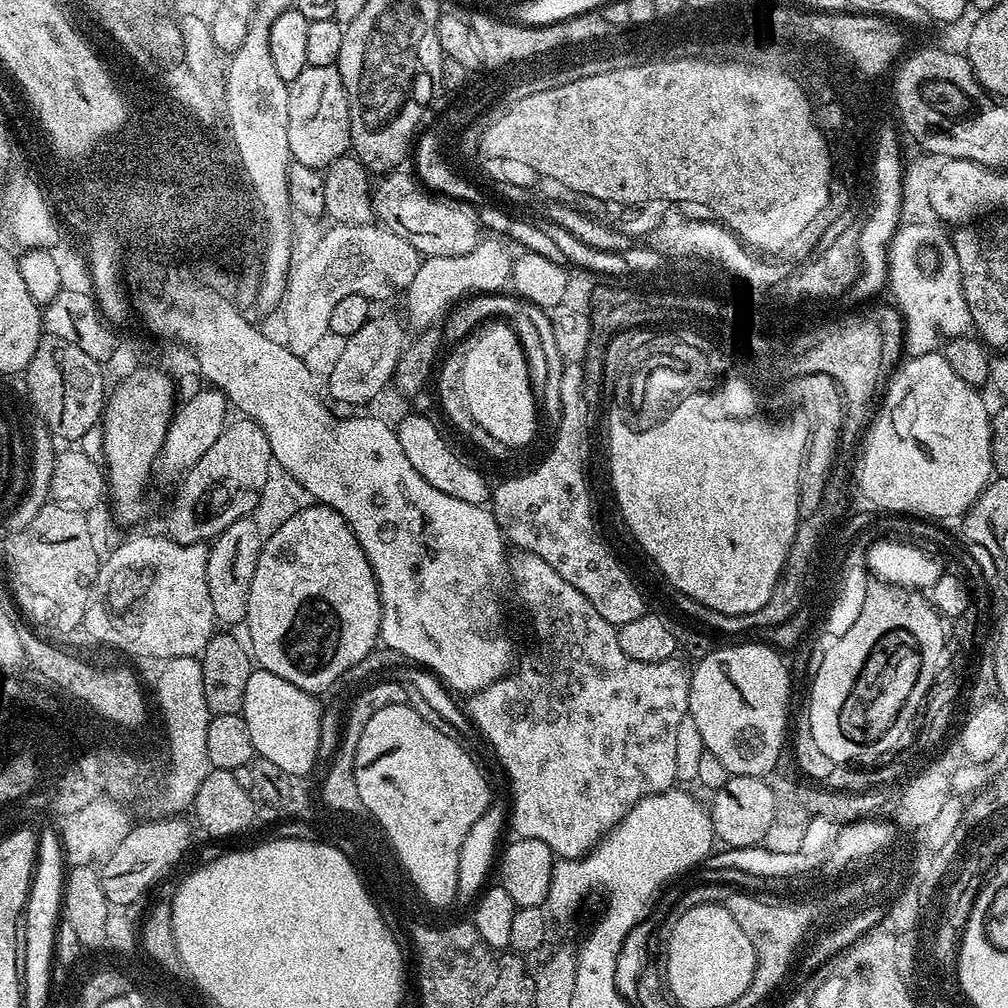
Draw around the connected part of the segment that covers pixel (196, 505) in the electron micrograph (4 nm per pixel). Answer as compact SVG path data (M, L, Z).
M236 418L236 421L233 419L215 439L214 446L179 477L180 485L176 488L176 497L168 508L167 535L179 544L211 542L222 530L226 530L226 526L251 517L258 506L260 491L265 485L267 463L272 459L270 442L263 430L247 418Z

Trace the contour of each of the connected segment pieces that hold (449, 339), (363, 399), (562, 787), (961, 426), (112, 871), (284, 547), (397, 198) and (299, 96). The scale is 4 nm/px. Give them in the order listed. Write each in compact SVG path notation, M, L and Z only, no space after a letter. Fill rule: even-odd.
M472 294L467 298L461 299L459 302L452 305L450 311L443 317L442 325L442 340L448 346L455 346L460 341L466 339L473 331L485 322L491 321L493 318L499 318L503 323L509 324L514 330L514 334L518 338L518 342L524 351L526 358L526 366L528 367L528 377L532 383L532 394L537 401L553 399L554 396L554 377L557 375L557 365L552 365L554 361L554 349L552 347L552 333L548 330L548 318L545 309L539 308L536 304L531 304L529 300L525 300L515 294Z
M372 316L343 344L328 374L328 392L334 399L352 406L366 404L393 381L397 362L406 344L402 326L392 316Z
M517 551L516 557L510 560L510 584L514 589L514 596L520 599L522 607L528 611L528 620L532 623L532 632L536 635L536 645L525 654L519 657L518 663L508 675L500 680L495 680L490 686L482 691L467 697L466 712L471 723L477 728L480 727L482 735L488 739L490 747L496 751L502 767L508 771L508 780L512 783L512 804L510 803L510 828L516 831L515 835L521 840L537 840L546 842L550 850L560 860L579 860L580 857L593 852L608 835L612 829L626 818L626 814L640 800L653 796L659 792L669 791L677 783L675 765L675 745L678 734L678 722L688 715L688 703L690 702L690 682L692 673L689 665L684 665L680 658L663 660L662 662L638 662L630 658L622 646L618 646L617 625L606 622L594 606L590 606L590 598L574 590L554 566L546 566L538 554Z
M939 351L905 359L893 371L862 437L862 451L858 456L858 480L860 478L860 488L864 491L865 498L884 508L880 510L888 514L911 514L916 518L963 517L994 476L990 450L990 408L984 405L980 395L977 389L962 382L962 378L954 374L950 362L946 362Z
M166 816L164 820L154 820L144 824L137 823L133 825L126 834L124 840L110 854L99 867L99 876L101 880L101 888L110 905L124 905L131 907L138 901L142 894L156 881L168 868L172 867L176 862L180 861L186 850L192 842L193 825L184 820L182 816Z
M315 503L287 518L261 543L254 582L250 582L247 628L247 643L255 663L270 670L270 674L278 674L278 678L286 678L286 682L294 682L294 686L313 694L320 694L323 688L331 689L342 674L377 647L380 640L380 588L376 585L368 555L338 510Z
M393 170L387 174L381 175L380 180L375 181L372 193L372 210L375 219L383 227L388 228L398 238L406 238L414 250L420 252L421 257L430 256L465 256L474 250L474 246L479 244L482 239L482 227L480 224L480 214L477 205L468 203L464 200L455 200L449 196L437 194L429 190L411 171Z
M335 66L306 67L298 78L288 84L287 103L287 141L291 152L291 159L302 166L317 170L327 169L329 164L345 155L349 151L350 145L350 120L348 118L348 103L346 102L346 92L342 86L340 72Z

